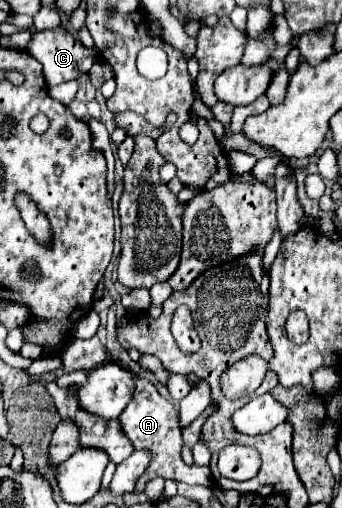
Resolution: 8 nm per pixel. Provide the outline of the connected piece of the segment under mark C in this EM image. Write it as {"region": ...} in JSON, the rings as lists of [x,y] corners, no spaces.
{"region":[[[61,26],[33,32],[25,52],[41,62],[43,78],[49,86],[77,80],[95,64],[93,52]]]}

